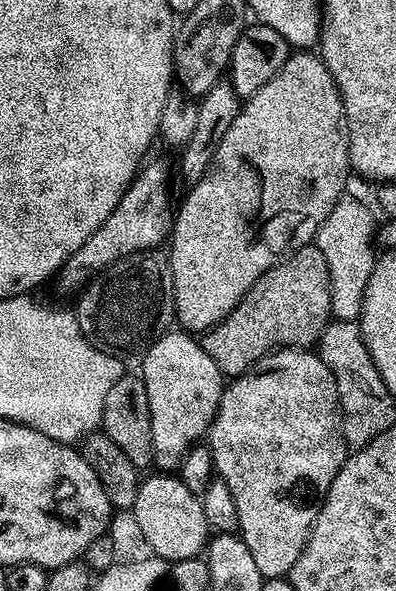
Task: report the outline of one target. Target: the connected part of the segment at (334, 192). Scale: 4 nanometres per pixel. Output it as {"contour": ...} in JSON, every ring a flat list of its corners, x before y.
{"contour":[[314,53,291,54,290,58,284,61,280,73,276,73,276,77,268,81,268,85,264,85,255,95,249,96,241,104,236,121,232,121,228,133,224,133,224,141,220,141,220,149,216,149,204,177,189,188,190,192,187,193,182,208,177,208,172,230,168,236,168,248,170,247,168,258,174,278,174,314,177,322,187,332,205,333,229,317,232,309,236,309,236,305,246,296,248,289,252,289,255,281,269,267,276,266,279,259,290,255,293,251,299,251,301,247,307,246,315,238,321,223,332,211,333,205,344,195,346,179,352,174,352,168,350,148,344,134,342,98,338,92,338,86,334,84,332,73,328,73,328,69,322,64,317,54,310,54]]}

